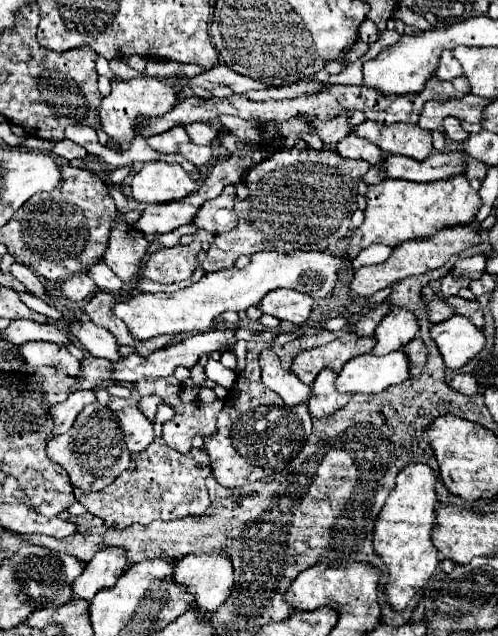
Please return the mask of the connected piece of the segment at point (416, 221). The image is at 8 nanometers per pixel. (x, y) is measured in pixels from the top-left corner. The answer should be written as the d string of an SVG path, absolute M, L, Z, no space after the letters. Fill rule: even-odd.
M455 177L447 181L433 183L411 183L401 179L385 179L377 185L369 185L365 195L367 209L365 221L359 229L355 229L349 245L347 259L355 259L357 253L373 243L383 243L389 247L397 247L405 241L427 239L433 237L441 229L469 225L479 211L479 193L471 189L467 177Z

